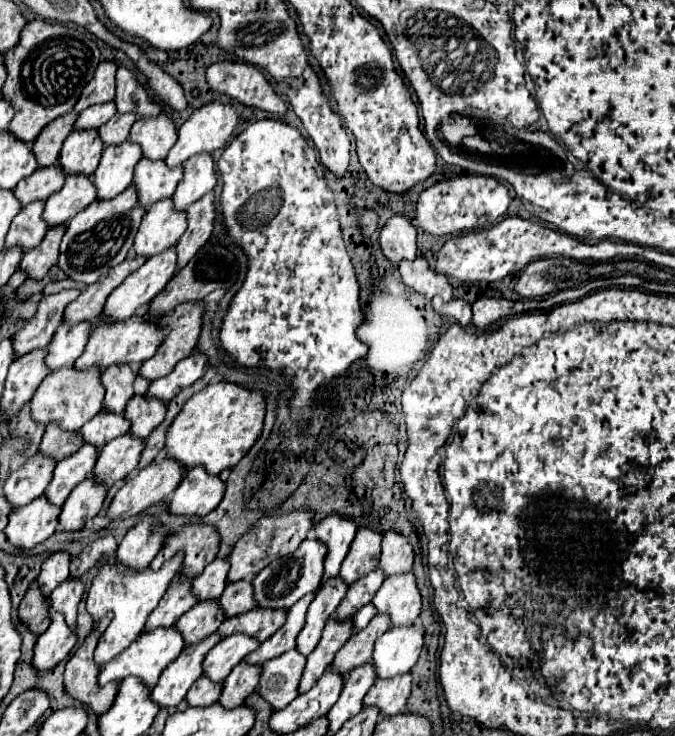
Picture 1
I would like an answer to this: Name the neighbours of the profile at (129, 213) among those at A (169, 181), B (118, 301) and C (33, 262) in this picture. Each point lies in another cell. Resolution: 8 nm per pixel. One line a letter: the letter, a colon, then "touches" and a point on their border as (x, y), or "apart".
A: touches (137, 198)
B: apart
C: touches (60, 244)

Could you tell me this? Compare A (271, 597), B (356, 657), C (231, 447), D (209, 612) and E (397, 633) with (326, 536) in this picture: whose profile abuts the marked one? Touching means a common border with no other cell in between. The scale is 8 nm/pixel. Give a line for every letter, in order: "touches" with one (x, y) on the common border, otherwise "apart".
A: touches (324, 555)
B: apart
C: apart
D: apart
E: apart

